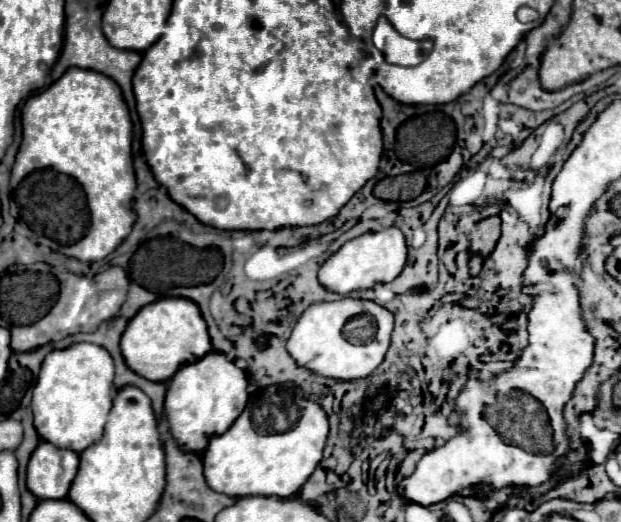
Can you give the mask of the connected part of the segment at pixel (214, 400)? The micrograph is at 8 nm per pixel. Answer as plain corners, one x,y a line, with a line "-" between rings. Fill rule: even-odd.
209,352
195,364
185,364
167,384
165,418
169,422
171,436
181,448
193,448
203,452
209,444
207,438
223,434
247,404
247,376
241,368
229,362
223,354

